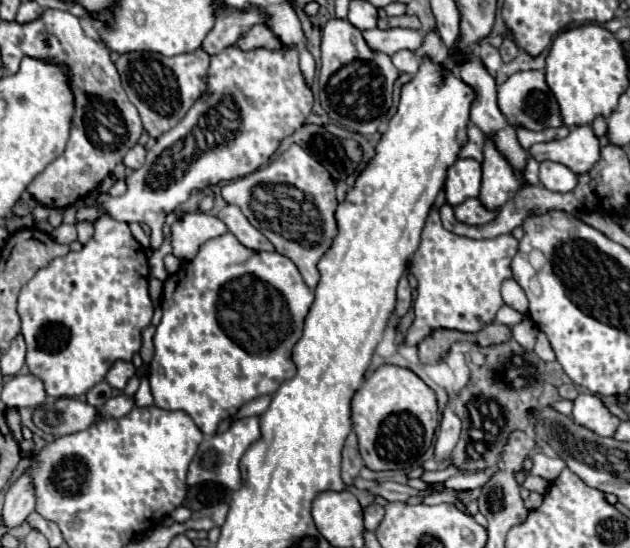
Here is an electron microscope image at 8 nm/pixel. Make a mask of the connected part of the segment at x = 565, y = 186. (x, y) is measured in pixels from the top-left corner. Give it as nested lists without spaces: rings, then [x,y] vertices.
[[[541,162],[541,168],[539,168],[539,178],[541,178],[541,184],[547,188],[547,190],[553,190],[553,192],[569,192],[577,186],[577,176],[575,172],[571,172],[567,166],[563,164],[557,164],[557,162]]]

